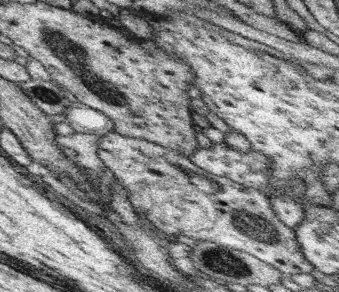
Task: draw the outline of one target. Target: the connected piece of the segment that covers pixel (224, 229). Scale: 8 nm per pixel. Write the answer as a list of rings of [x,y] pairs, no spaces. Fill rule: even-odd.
[[[114,131],[101,137],[97,149],[99,158],[115,175],[115,181],[127,191],[127,197],[135,211],[145,213],[151,227],[158,234],[168,234],[176,238],[183,235],[197,242],[212,242],[231,247],[258,257],[285,275],[316,273],[314,265],[301,253],[302,247],[298,243],[295,229],[287,228],[287,225],[275,216],[270,199],[265,193],[229,178],[209,174],[173,149],[143,139],[123,137]]]

